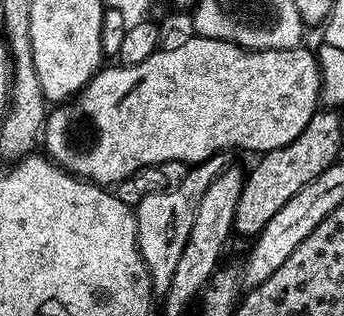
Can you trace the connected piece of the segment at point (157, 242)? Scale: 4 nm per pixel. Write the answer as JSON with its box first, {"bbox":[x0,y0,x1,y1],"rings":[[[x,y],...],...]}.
{"bbox":[135,155,226,298],"rings":[[[223,155],[211,156],[201,164],[191,165],[188,172],[180,180],[177,188],[168,188],[165,192],[148,192],[135,205],[136,237],[138,250],[146,262],[146,270],[150,274],[152,291],[163,298],[166,290],[170,290],[170,281],[174,278],[174,269],[182,258],[182,250],[186,250],[186,238],[190,238],[190,226],[194,226],[194,214],[198,210],[198,202],[202,202],[202,194],[206,194],[206,186],[226,166]]]}

